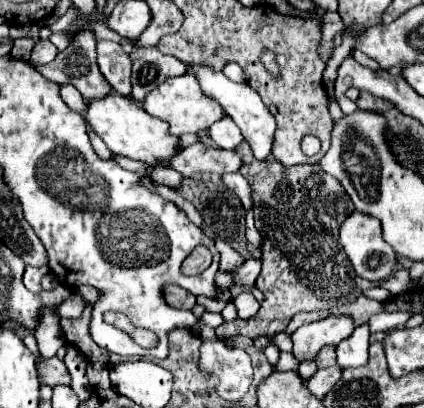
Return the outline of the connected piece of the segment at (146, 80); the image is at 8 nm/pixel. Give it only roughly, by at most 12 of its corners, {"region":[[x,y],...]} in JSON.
{"region":[[156,47],[134,49],[132,93],[142,101],[186,63]]}

